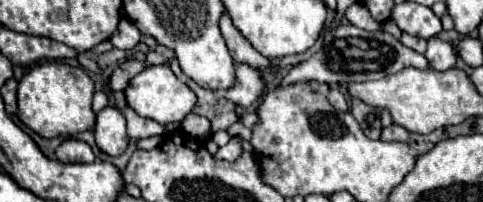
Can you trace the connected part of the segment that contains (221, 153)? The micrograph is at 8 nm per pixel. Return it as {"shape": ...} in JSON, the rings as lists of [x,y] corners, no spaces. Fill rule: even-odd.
{"shape":[[[233,136],[225,146],[221,146],[213,158],[217,160],[237,160],[241,156],[241,138],[239,136]]]}

